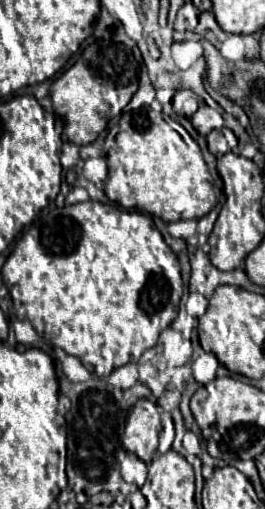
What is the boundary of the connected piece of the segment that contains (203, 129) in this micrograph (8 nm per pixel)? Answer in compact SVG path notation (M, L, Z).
M200 102L198 112L192 116L192 126L196 130L200 130L202 136L206 136L210 130L222 128L224 120L222 120L222 116L216 110L210 110L210 106L206 102Z

